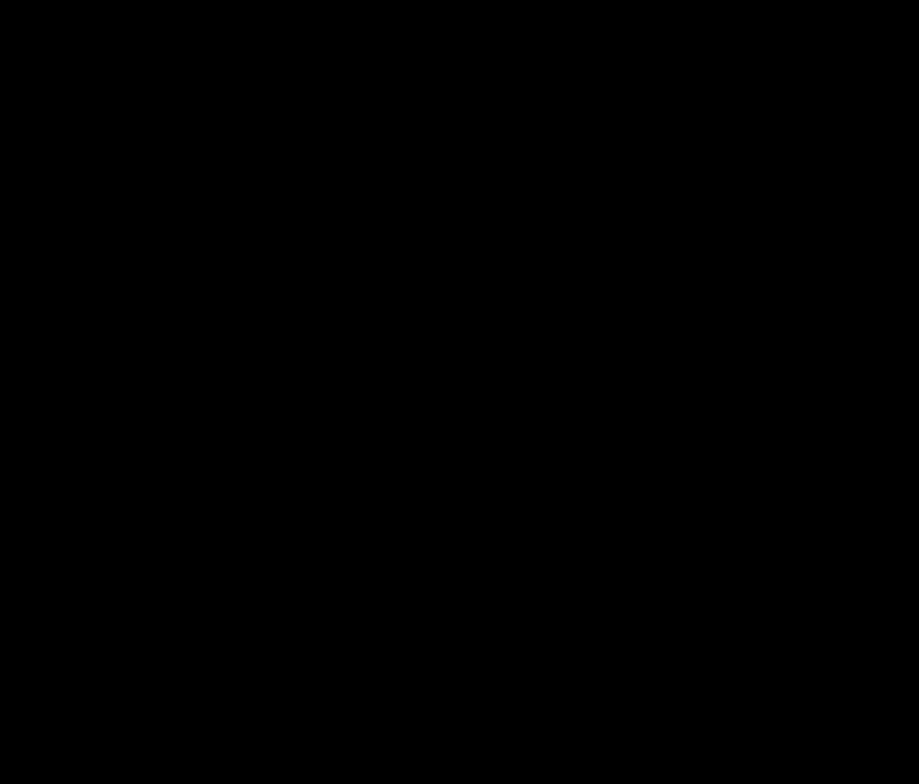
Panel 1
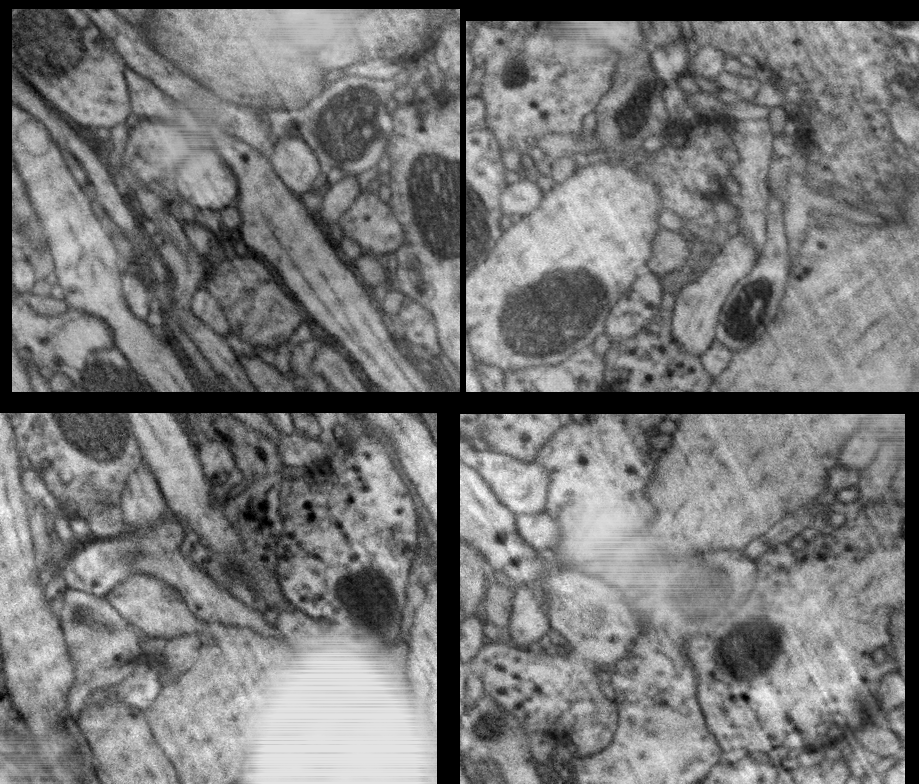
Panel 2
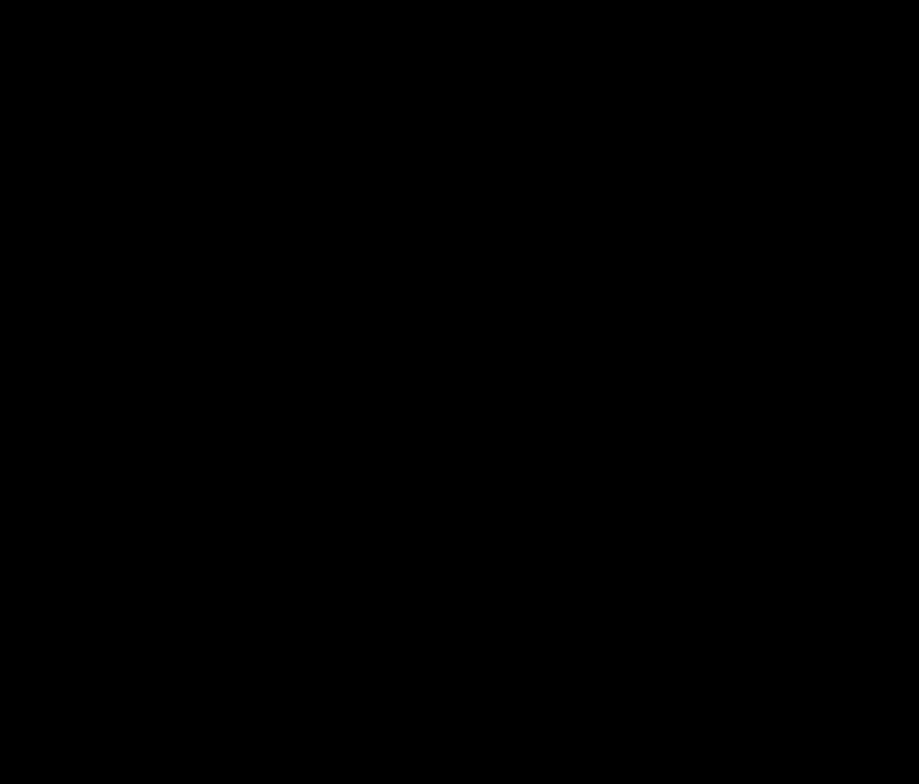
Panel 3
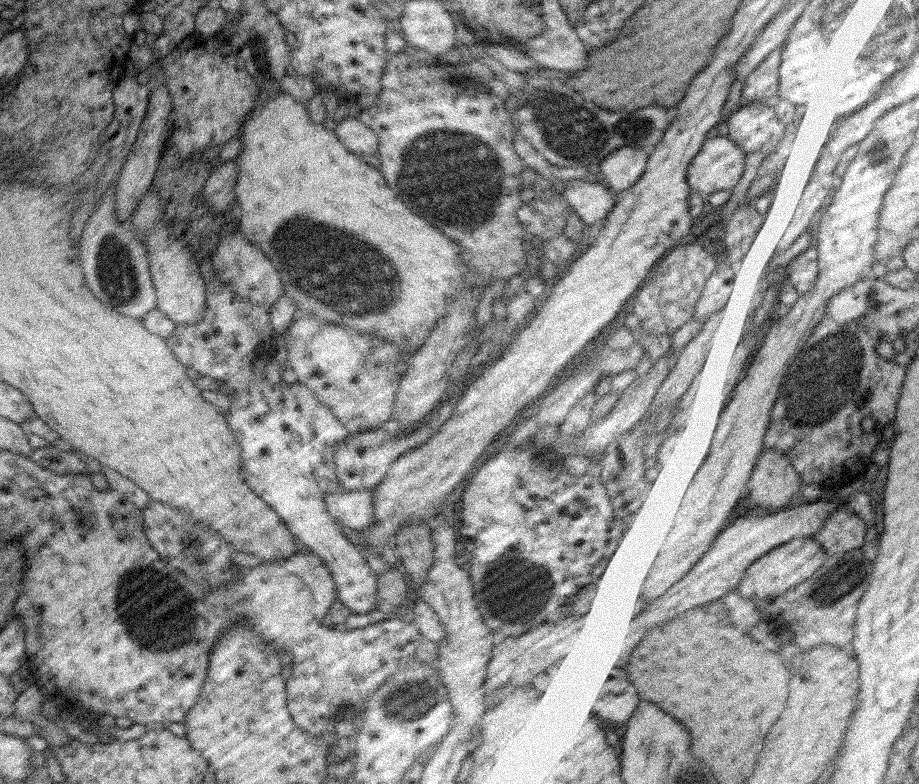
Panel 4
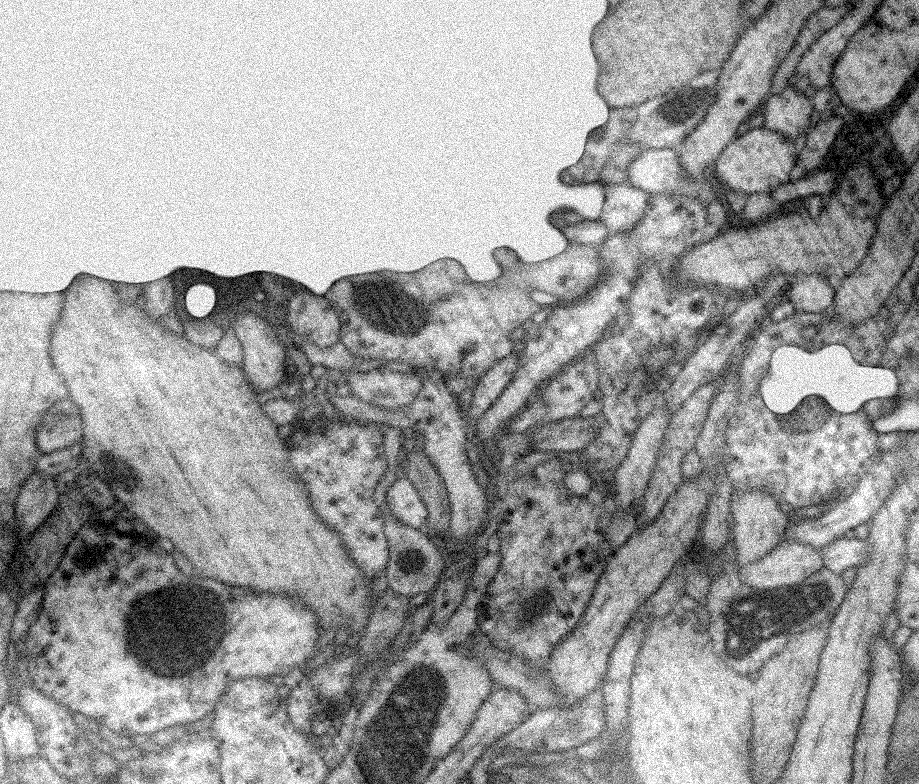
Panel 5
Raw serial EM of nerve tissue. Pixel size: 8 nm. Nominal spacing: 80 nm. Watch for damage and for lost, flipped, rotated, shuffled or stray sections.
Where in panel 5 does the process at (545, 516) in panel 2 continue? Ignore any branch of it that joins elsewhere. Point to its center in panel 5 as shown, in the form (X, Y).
(402, 500)

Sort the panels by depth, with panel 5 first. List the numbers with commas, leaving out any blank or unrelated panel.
5, 4, 2

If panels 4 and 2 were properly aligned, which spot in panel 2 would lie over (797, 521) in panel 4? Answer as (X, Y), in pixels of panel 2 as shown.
(123, 556)

